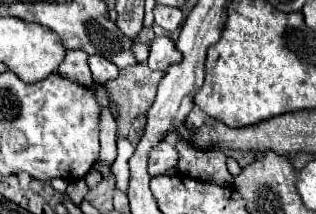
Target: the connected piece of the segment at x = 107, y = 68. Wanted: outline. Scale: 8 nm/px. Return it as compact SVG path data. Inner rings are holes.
M98 54L90 56L88 62L90 62L92 78L94 78L96 84L104 84L104 82L108 82L108 80L112 80L112 78L118 76L118 66L114 62L98 56Z

